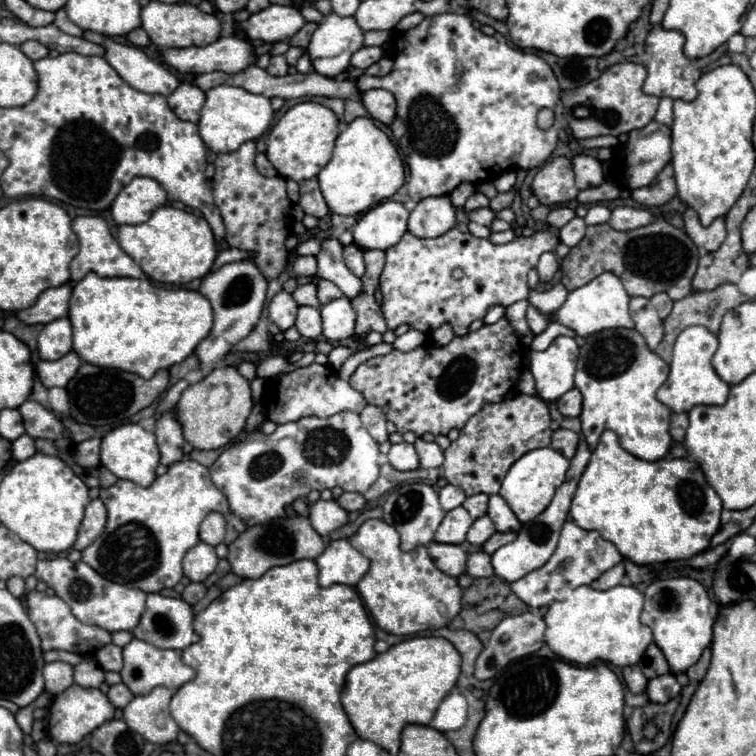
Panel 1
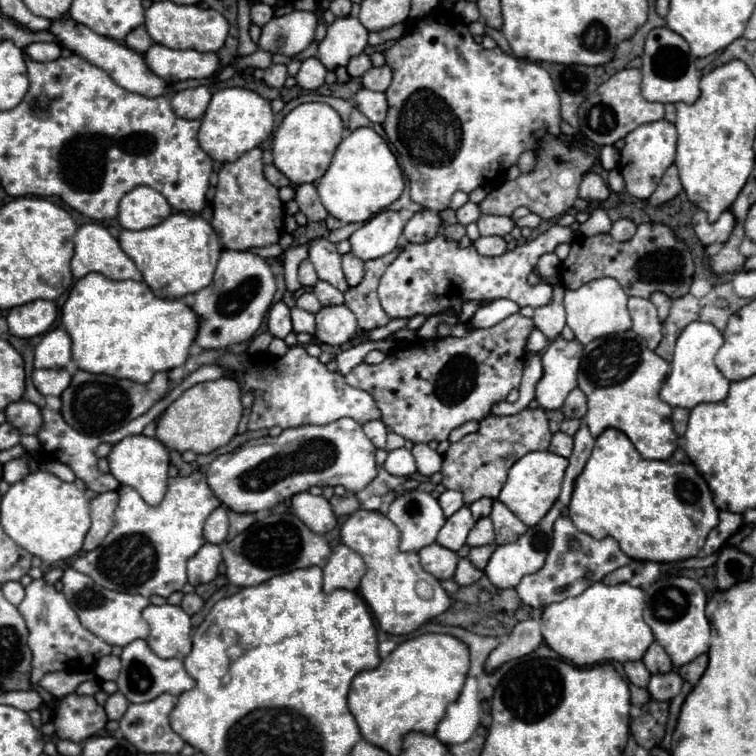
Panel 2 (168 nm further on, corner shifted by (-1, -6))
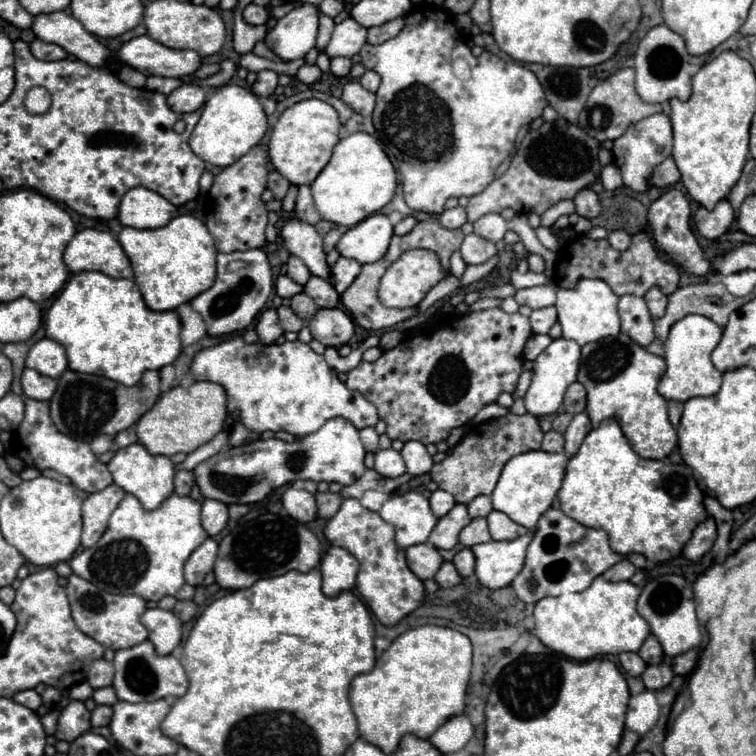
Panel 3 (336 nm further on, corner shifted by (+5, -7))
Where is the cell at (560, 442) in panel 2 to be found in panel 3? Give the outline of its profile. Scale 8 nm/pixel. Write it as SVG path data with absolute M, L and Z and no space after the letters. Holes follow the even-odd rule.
M548 431L542 441L542 451L550 451L550 453L564 451L564 435L558 431Z

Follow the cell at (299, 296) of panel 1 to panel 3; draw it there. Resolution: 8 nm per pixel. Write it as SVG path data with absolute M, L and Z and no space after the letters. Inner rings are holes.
M298 293L298 295L294 295L292 301L290 301L290 307L292 307L294 313L300 315L300 319L304 319L304 321L308 321L308 319L318 311L314 299L308 297L306 293Z

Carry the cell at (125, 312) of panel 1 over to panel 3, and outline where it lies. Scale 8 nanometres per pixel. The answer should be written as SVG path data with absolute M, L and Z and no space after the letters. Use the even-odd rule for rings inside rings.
M100 271L72 275L48 309L44 327L46 337L64 345L72 371L108 377L122 385L136 385L144 371L174 363L182 351L182 323L176 311L148 309L132 279L112 279Z

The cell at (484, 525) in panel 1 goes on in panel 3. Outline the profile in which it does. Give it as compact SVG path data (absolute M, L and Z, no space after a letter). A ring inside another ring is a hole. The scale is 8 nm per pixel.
M472 519L460 533L460 543L464 547L472 547L472 545L478 545L478 543L486 543L490 541L490 533L488 533L488 523L486 519Z

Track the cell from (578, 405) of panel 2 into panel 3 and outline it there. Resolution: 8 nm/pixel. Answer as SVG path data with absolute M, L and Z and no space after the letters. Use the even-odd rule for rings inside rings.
M572 383L564 395L564 411L570 415L582 413L586 409L586 391L580 383Z

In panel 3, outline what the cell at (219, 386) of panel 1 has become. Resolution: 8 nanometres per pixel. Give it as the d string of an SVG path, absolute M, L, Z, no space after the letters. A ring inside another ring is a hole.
M198 381L192 383L188 389L174 387L166 391L160 401L140 417L138 421L138 441L154 455L172 457L180 451L192 453L210 439L214 439L226 423L228 409L226 409L226 391L218 383Z

